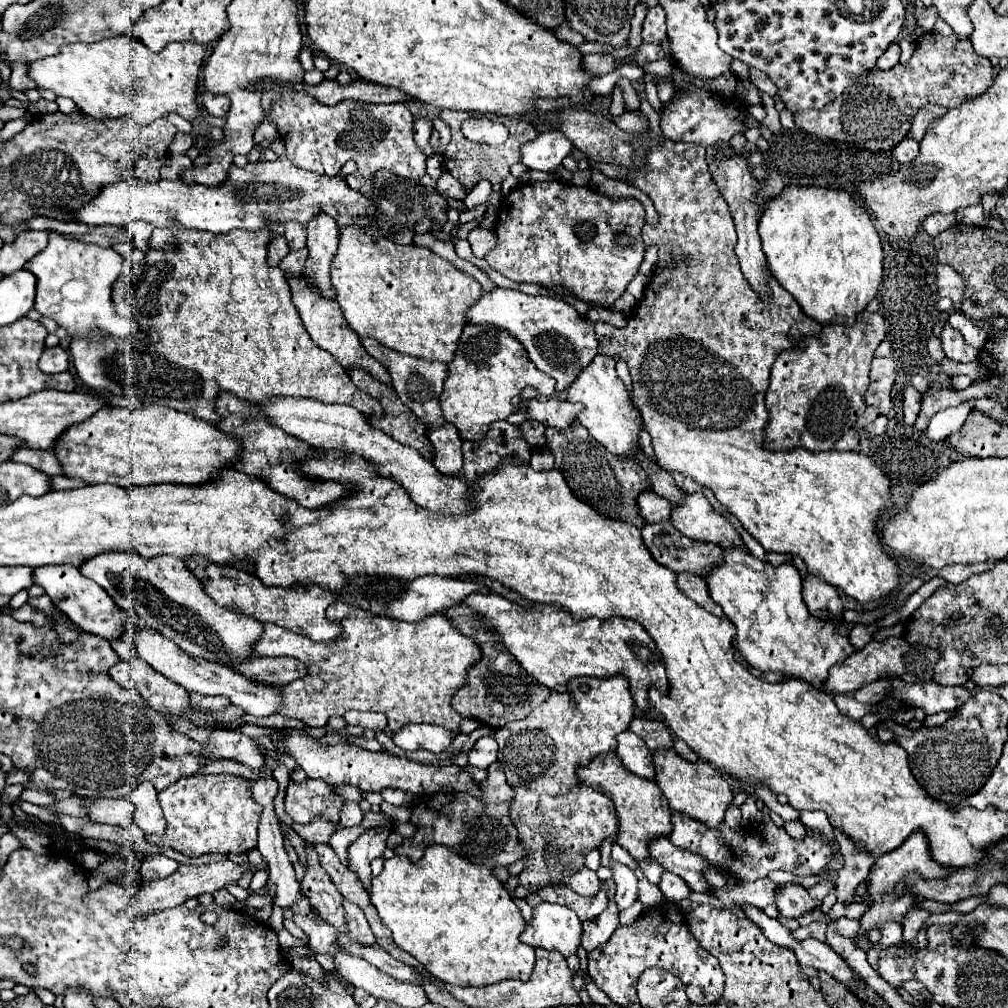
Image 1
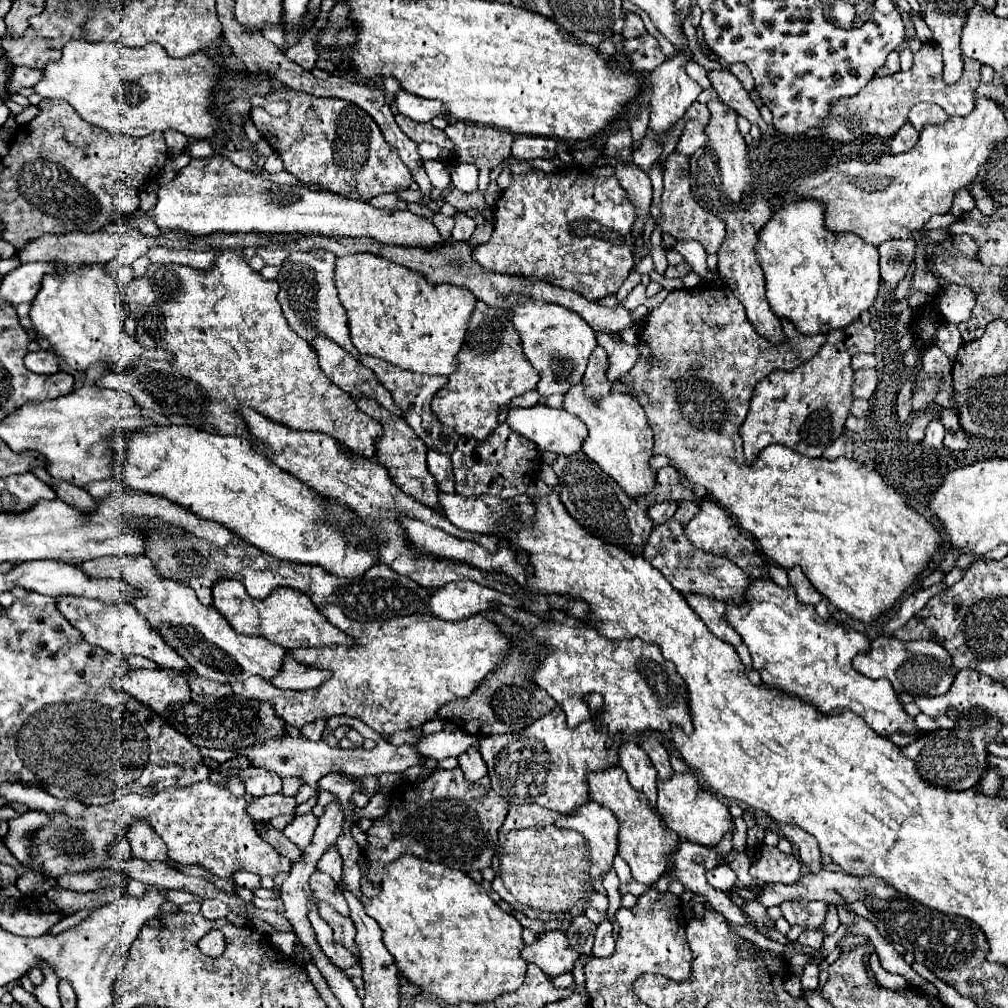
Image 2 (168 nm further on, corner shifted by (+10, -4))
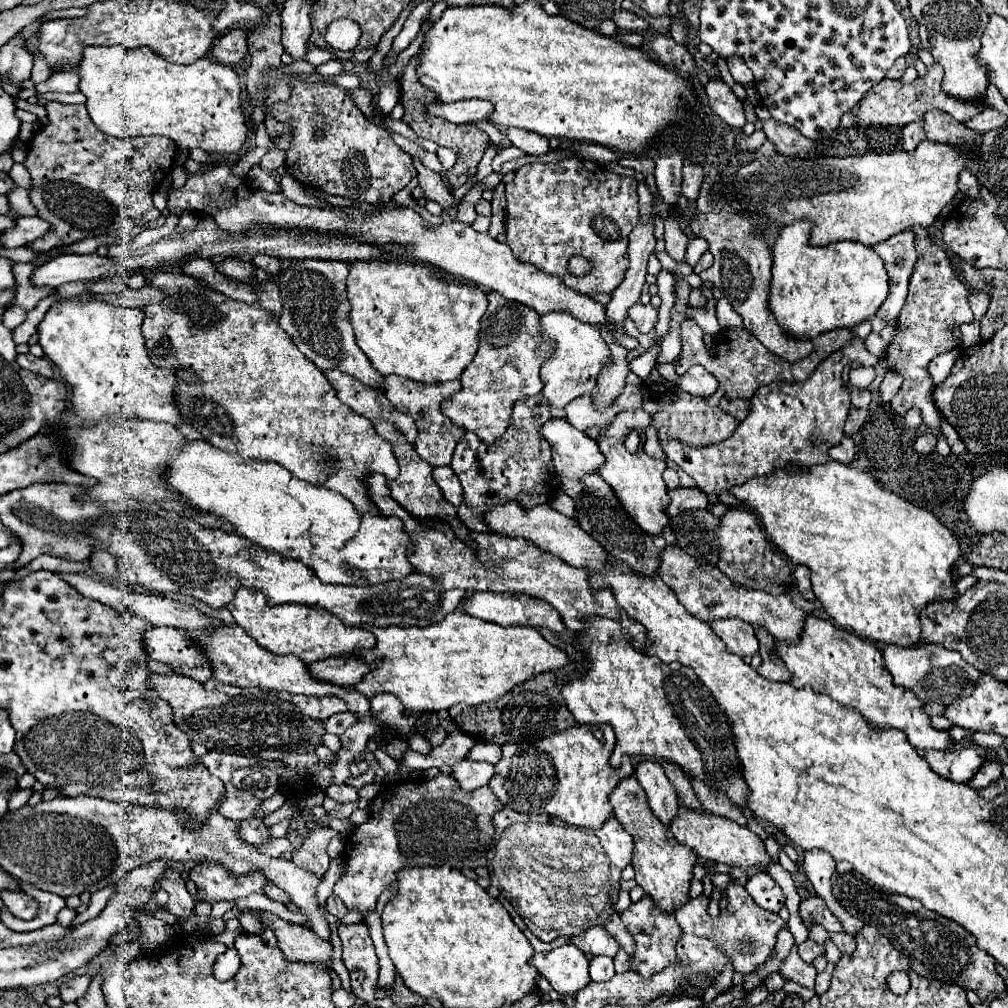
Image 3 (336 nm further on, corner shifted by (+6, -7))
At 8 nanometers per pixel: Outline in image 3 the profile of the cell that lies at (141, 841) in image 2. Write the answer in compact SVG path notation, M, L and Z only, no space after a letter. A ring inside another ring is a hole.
M169 870L165 874L165 878L159 882L159 886L163 890L169 892L169 902L167 902L167 910L179 918L179 920L187 920L193 916L193 910L195 910L195 898L187 892L185 888L185 882L181 878L179 872L173 872Z

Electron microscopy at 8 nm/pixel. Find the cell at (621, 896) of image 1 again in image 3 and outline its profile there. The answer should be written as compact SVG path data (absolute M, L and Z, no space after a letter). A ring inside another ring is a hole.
M595 956L589 962L589 974L591 974L591 980L595 980L595 982L611 980L615 976L613 958L609 958L609 956Z

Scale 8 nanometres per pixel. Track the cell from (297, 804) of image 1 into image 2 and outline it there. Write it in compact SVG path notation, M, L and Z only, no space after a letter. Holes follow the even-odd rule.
M283 793L255 797L249 803L249 815L253 819L261 819L261 821L271 821L273 817L279 817L279 815L295 817L295 809L297 809L295 797L287 797Z

